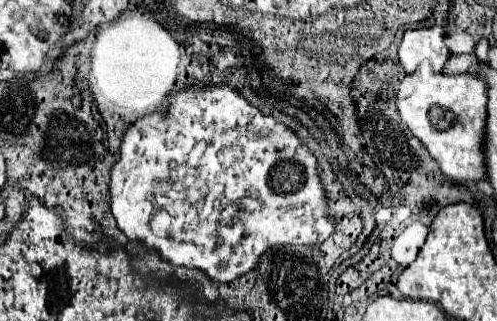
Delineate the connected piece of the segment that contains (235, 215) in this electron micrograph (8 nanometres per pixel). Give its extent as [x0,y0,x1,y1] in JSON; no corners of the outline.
[110,86,334,282]

